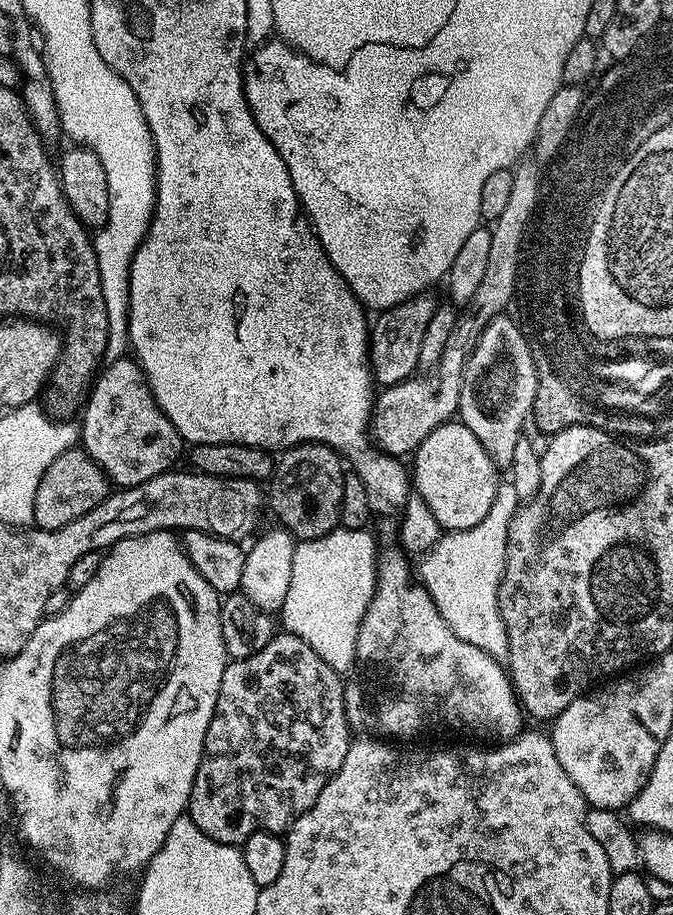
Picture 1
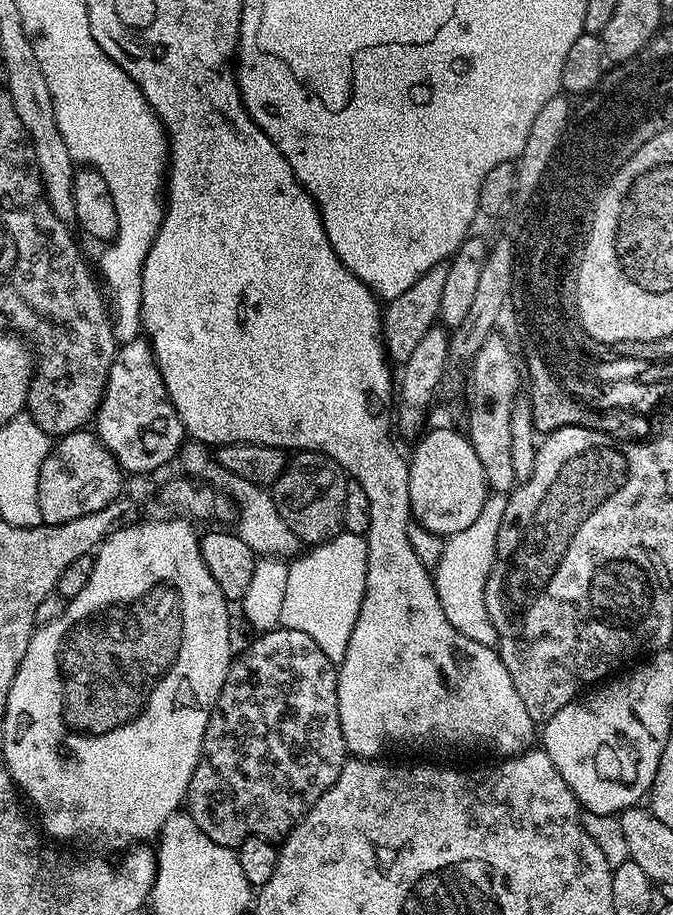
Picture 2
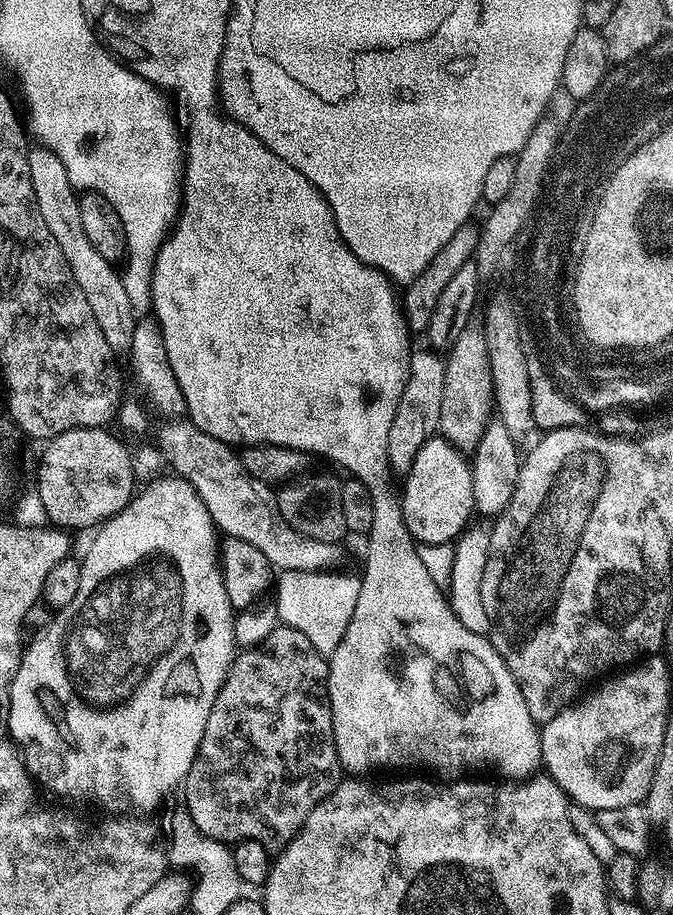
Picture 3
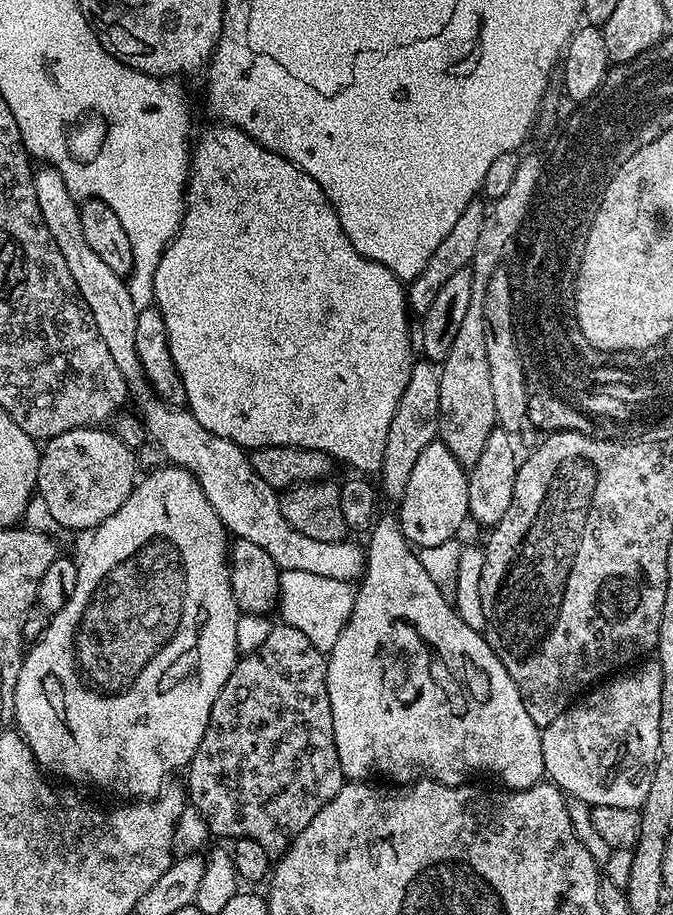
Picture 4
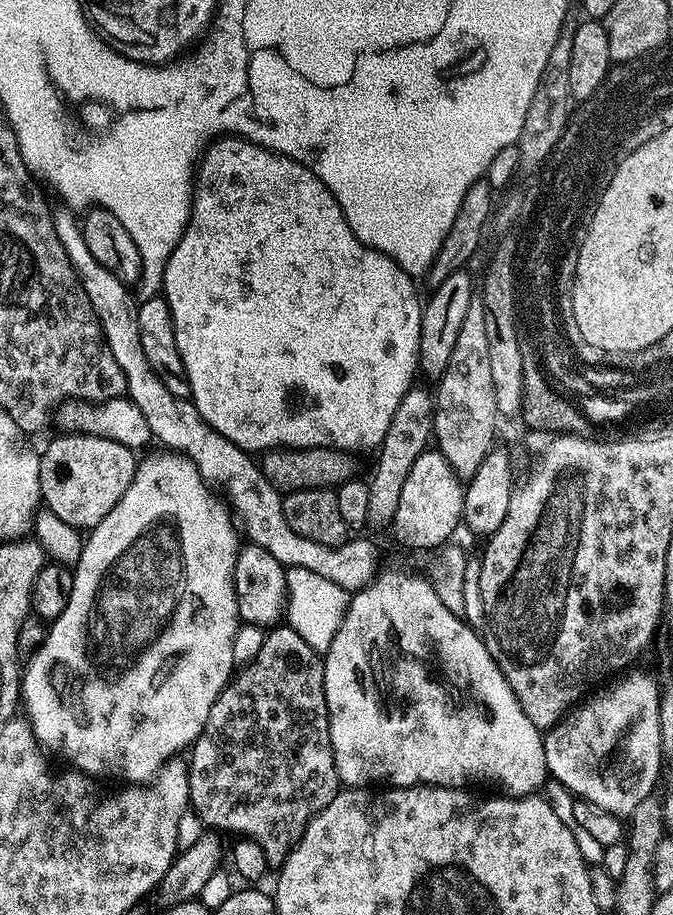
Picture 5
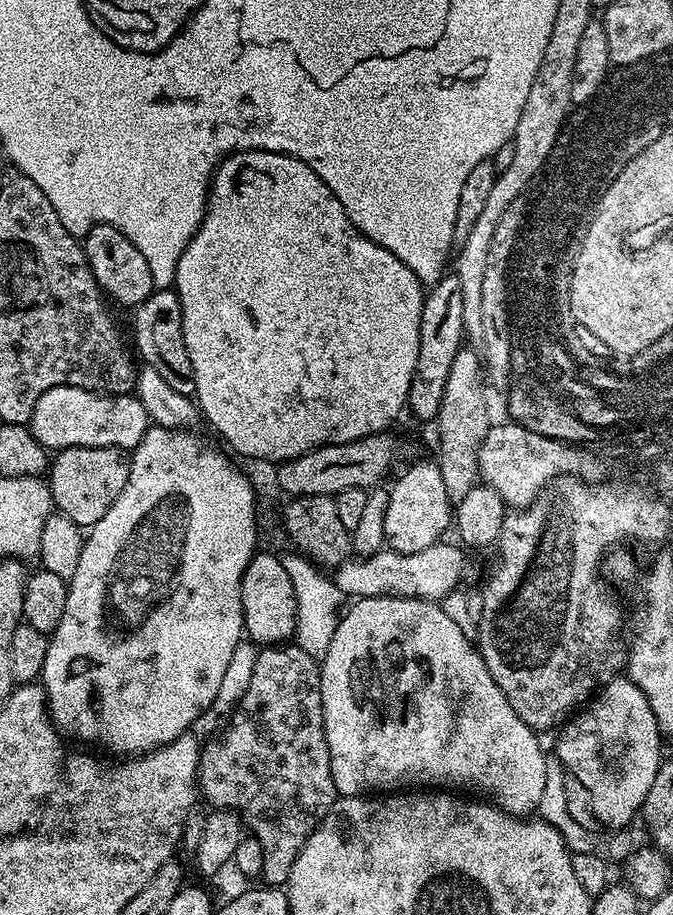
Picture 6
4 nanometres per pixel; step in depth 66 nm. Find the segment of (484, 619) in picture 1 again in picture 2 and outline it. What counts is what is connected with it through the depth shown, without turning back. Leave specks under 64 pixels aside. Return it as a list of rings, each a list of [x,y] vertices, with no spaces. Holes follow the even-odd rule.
[[[489,495],[488,501],[482,506],[482,514],[474,518],[471,526],[466,526],[466,530],[445,539],[442,558],[434,565],[436,593],[450,626],[454,626],[456,632],[466,634],[466,638],[489,646],[495,645],[496,631],[486,614],[484,587],[492,563],[496,560],[498,526],[502,526],[502,514],[506,514],[507,505],[507,495]]]

